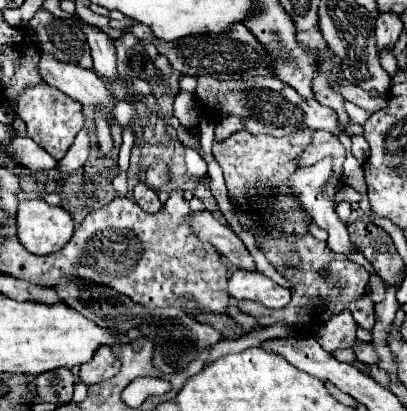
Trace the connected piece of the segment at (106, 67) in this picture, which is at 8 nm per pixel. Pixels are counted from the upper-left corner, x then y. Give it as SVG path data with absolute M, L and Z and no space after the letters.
M76 23L80 31L86 35L86 41L90 45L92 57L94 57L94 71L100 77L112 79L118 75L116 71L116 49L112 43L112 37L108 37L104 31L98 27L92 27L88 23Z

